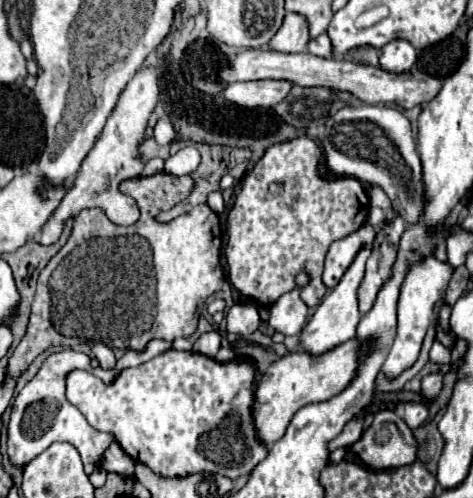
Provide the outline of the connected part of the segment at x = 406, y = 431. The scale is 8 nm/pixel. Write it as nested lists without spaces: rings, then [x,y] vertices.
[[[388,409],[378,411],[368,431],[364,431],[356,443],[346,447],[348,453],[356,455],[370,469],[398,469],[398,467],[412,465],[414,461],[418,461],[418,449],[420,447],[412,429],[404,423],[404,419],[400,419],[394,411],[388,411]]]

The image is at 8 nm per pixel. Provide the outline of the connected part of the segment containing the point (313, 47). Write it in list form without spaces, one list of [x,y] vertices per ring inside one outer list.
[[[326,33],[314,37],[310,43],[308,43],[308,53],[312,55],[320,55],[320,57],[332,57],[332,45],[330,45],[330,39]]]

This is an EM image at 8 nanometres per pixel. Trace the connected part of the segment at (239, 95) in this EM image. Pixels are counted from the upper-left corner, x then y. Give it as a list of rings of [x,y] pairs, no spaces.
[[[262,79],[262,81],[246,81],[246,83],[230,83],[222,97],[228,101],[256,109],[256,107],[274,107],[280,103],[292,89],[290,81],[274,81],[274,79]]]

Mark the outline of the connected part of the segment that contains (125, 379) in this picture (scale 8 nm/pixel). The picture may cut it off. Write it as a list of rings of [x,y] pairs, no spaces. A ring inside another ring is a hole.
[[[170,349],[138,367],[120,371],[110,385],[102,383],[88,371],[72,371],[66,379],[68,401],[82,411],[94,429],[110,433],[136,463],[150,467],[160,477],[218,473],[232,481],[240,475],[248,475],[268,455],[268,445],[258,439],[254,427],[254,389],[256,367],[252,361],[220,363],[194,351],[176,349]]]

